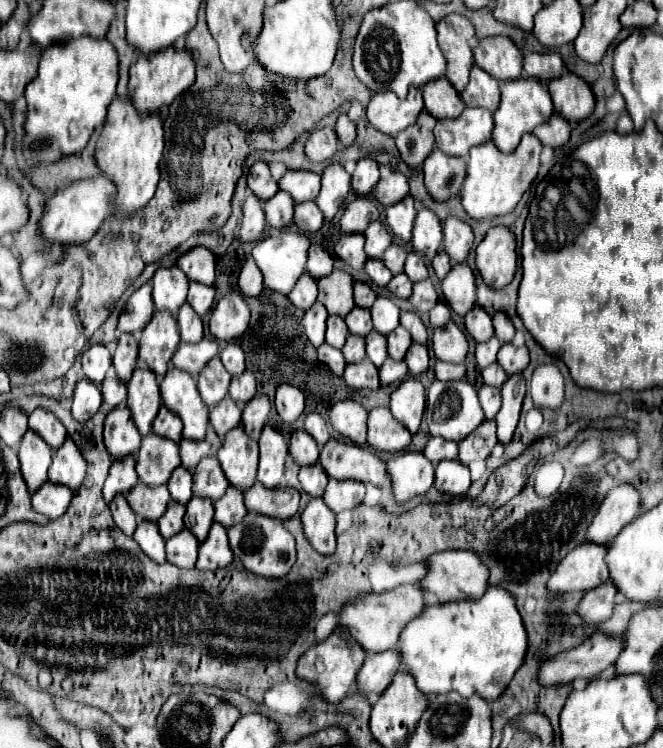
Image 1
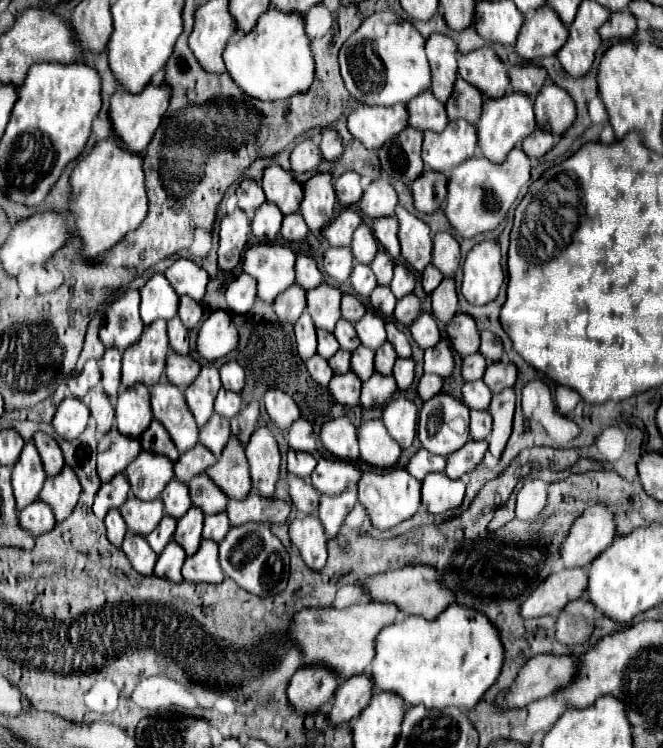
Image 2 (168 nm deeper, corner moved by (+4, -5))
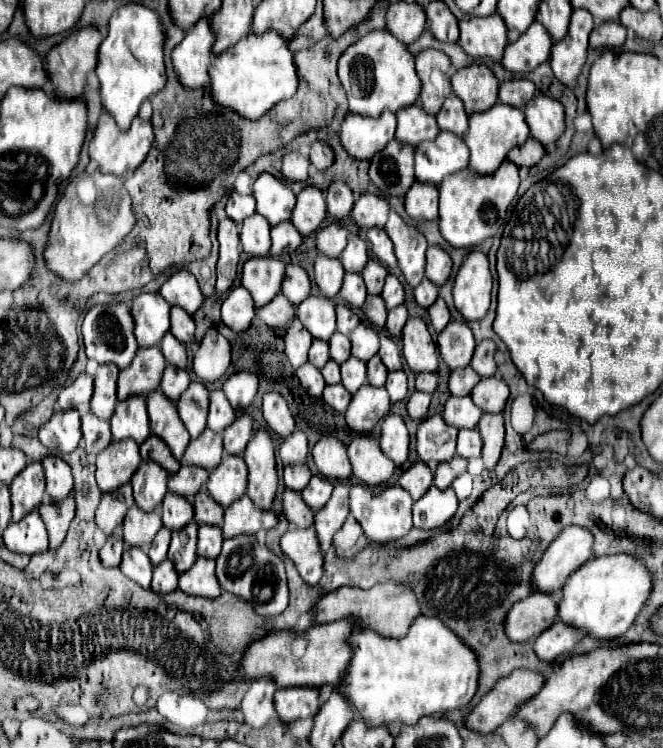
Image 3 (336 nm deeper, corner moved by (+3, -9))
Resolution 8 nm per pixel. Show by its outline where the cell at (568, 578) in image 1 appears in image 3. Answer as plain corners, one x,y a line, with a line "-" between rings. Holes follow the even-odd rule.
535,590
529,598
513,604
505,618
505,632
513,642
535,640
555,622
557,610
559,600
553,594

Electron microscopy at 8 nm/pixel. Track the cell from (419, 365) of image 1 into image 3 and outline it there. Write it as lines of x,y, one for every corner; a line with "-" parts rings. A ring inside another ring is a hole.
397,370
397,372
389,372
389,378
387,378
387,384
385,384
389,396
391,396
391,402
399,402
407,396
407,374
403,370

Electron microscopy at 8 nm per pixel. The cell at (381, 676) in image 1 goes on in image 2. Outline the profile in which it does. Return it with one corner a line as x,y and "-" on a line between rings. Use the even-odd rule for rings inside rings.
366,674
342,680
340,688
334,692
332,710
328,712
330,726
340,726
360,716
360,712
368,706
372,694
372,682

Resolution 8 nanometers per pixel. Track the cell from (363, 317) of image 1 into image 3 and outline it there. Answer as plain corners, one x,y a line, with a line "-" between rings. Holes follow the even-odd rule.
335,332
329,338
329,346
331,346
331,358
337,360
339,364
343,364
351,356
351,340
341,332

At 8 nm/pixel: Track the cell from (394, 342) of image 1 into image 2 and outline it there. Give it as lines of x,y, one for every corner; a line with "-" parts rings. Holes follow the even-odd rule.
390,342
382,344
376,350
376,356
374,356
374,368
376,368
376,372
380,372
384,376
390,376
394,362
396,362
396,352
394,352
392,344

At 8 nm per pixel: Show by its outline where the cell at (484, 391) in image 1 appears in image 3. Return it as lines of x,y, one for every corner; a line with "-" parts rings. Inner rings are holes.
471,428
471,430
461,430
459,438
457,438
457,456
463,458
479,458
481,456
481,434
479,430

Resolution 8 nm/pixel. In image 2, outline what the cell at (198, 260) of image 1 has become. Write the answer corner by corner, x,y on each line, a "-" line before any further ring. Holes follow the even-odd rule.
186,258
176,260
164,272
164,276
168,278
168,282
172,284
178,296
192,296
192,300
202,300
208,284
208,274
192,260
186,260

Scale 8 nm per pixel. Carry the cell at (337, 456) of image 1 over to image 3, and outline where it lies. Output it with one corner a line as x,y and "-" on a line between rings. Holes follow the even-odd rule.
315,474
311,478
311,482
307,484
307,488
301,492
301,496
309,504
309,508
315,508
315,512
317,512
319,508
323,508
327,504
331,492
333,492
333,482
321,474

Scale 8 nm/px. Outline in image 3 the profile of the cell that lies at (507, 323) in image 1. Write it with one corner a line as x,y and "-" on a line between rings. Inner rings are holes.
483,340
481,344
477,344
471,366
473,366
473,370
479,372
479,376
487,378
487,376
493,376
497,372
497,364
493,358
495,350
497,350
497,346
493,340

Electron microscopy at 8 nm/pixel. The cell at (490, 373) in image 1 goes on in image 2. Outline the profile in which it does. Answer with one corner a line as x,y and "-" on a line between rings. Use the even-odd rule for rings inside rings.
482,380
478,382
466,382
462,386
462,404
470,410
486,410
490,404
490,390
484,386

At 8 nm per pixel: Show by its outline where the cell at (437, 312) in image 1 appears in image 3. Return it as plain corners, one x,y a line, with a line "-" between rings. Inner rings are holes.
409,318
405,324
403,354
413,372
437,370
437,342
421,318

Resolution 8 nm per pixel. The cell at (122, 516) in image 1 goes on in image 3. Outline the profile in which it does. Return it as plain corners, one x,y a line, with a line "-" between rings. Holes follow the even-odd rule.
109,536
107,542
103,544
103,548
99,550
99,556
101,556
101,562
105,566
119,566
121,564
121,554
123,554
123,540
119,536

